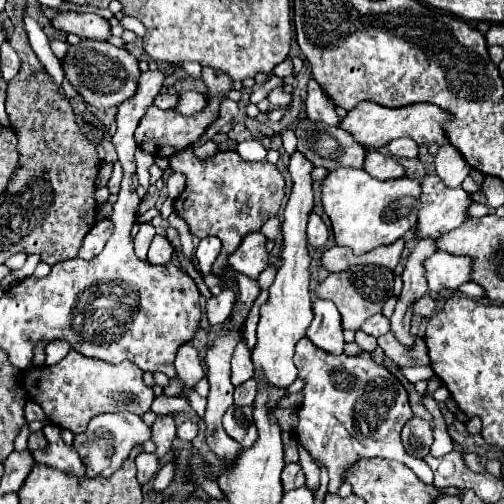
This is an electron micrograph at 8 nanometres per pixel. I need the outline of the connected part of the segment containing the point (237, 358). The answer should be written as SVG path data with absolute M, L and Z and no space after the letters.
M242 338L240 346L236 346L236 352L232 356L232 376L230 376L230 382L234 386L240 386L244 384L250 376L252 376L252 364L248 364L248 348L246 348L246 342Z

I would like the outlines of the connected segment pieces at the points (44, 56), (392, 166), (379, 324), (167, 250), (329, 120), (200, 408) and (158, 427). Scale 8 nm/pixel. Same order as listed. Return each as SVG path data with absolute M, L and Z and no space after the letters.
M22 12L22 20L24 20L24 30L28 34L30 46L36 52L36 56L40 58L40 62L44 64L44 68L48 68L48 74L56 80L56 84L60 86L64 80L64 72L62 72L62 64L60 60L54 56L54 52L50 50L50 40L46 38L46 34L42 32L42 28L38 26L38 22L34 18L30 18L26 12Z
M366 150L366 160L364 160L364 170L380 180L388 180L388 178L400 178L404 176L404 168L386 154L380 154L378 150Z
M376 314L376 316L368 318L368 320L360 326L360 330L366 332L366 334L370 334L370 336L374 336L374 338L380 338L380 336L384 336L386 332L390 332L390 320L384 318L382 314Z
M156 234L150 244L150 250L148 250L148 262L150 264L168 264L172 260L172 256L174 256L172 244L166 240L166 236Z
M312 78L308 80L308 96L306 96L304 106L306 106L308 118L312 118L316 122L330 124L330 126L338 126L338 116L334 112L334 104L324 94L320 84L316 80L312 80Z
M194 389L184 390L184 395L188 398L190 405L195 410L197 415L203 418L207 404L206 398L199 396Z
M172 414L156 416L152 424L152 442L156 444L156 456L162 458L166 452L172 450L172 440L176 438L176 424Z

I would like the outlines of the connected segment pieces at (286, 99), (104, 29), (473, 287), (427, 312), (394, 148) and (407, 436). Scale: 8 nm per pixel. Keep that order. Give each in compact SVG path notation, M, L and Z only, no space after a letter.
M282 86L270 90L270 92L268 92L268 100L270 100L270 104L276 106L276 108L288 108L290 102L292 102L290 94L286 94L286 92L282 90Z
M56 12L56 16L50 20L52 28L66 32L66 34L78 34L82 38L92 40L106 40L110 36L108 22L98 14L82 14L82 12Z
M464 282L460 288L458 288L458 292L462 292L462 294L466 294L466 296L470 296L470 298L484 298L484 292L482 292L482 288L478 286L478 284L474 284L474 282Z
M424 296L424 298L416 300L416 304L414 304L414 312L420 314L420 316L424 316L424 318L432 316L434 310L436 310L436 300L432 296Z
M396 138L386 148L396 158L418 158L418 144L410 138Z
M412 418L402 430L402 444L414 458L424 458L432 446L432 428L422 418Z

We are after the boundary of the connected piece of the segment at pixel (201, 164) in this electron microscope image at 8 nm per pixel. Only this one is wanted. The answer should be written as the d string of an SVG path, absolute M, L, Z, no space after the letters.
M192 150L178 152L170 156L170 168L186 176L186 188L176 200L176 212L186 220L190 232L198 238L216 236L222 242L220 256L212 264L212 274L224 280L224 288L238 294L238 284L234 280L228 256L240 246L242 238L250 232L262 228L262 224L274 216L284 198L284 178L274 164L268 160L246 162L236 152L216 152L208 160L194 158Z

